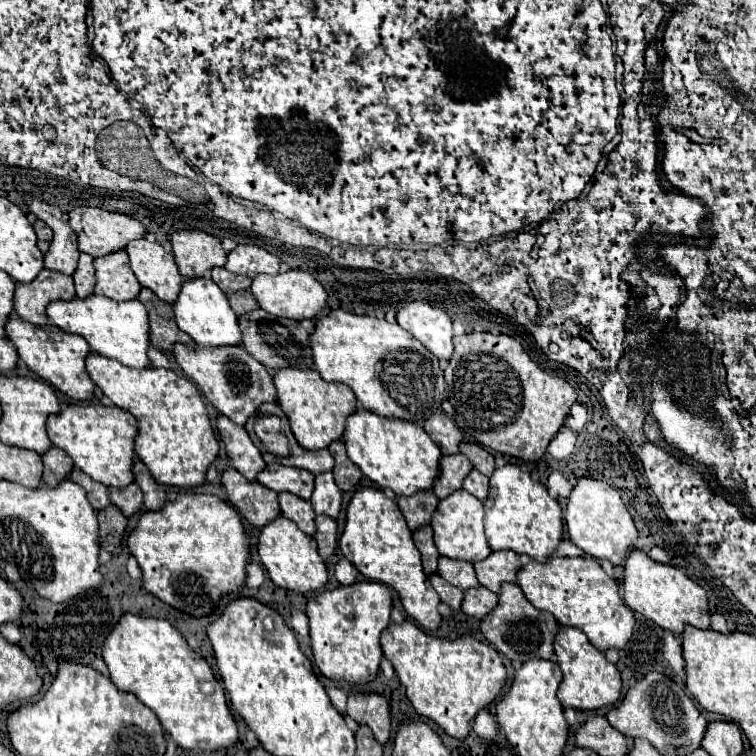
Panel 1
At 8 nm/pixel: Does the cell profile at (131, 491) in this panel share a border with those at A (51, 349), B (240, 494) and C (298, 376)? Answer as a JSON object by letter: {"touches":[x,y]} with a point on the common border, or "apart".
{"A":"apart","B":"apart","C":"apart"}

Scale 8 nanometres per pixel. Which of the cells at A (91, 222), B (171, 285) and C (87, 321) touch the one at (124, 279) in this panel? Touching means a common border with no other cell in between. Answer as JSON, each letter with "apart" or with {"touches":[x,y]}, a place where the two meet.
{"A":{"touches":[108,253]},"B":{"touches":[131,268]},"C":{"touches":[114,298]}}

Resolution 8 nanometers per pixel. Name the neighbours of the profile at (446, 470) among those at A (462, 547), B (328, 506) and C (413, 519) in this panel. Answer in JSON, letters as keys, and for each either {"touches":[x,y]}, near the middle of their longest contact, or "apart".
{"A":{"touches":[450,493]},"B":"apart","C":{"touches":[435,494]}}

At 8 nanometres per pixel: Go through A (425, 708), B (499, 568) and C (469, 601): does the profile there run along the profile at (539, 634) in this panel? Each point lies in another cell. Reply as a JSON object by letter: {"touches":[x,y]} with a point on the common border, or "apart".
{"A":{"touches":[492,646]},"B":{"touches":[503,582]},"C":{"touches":[491,610]}}

